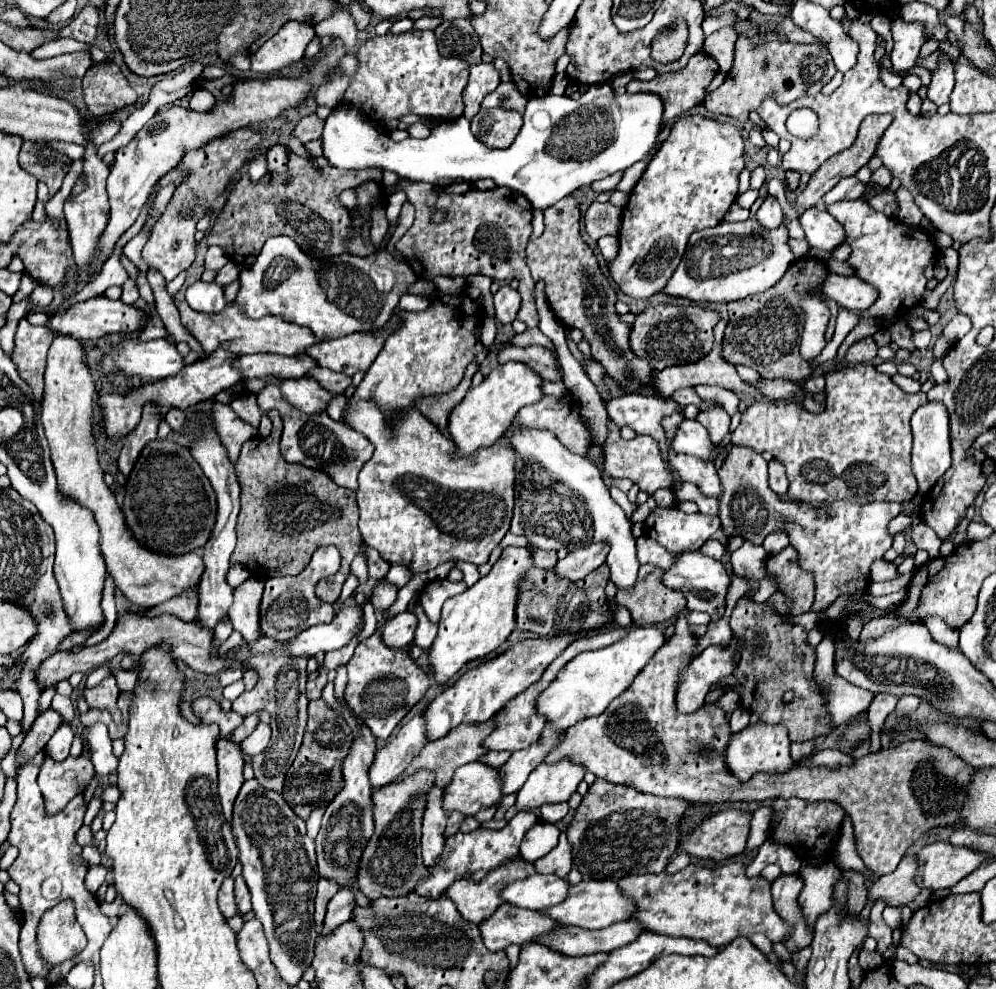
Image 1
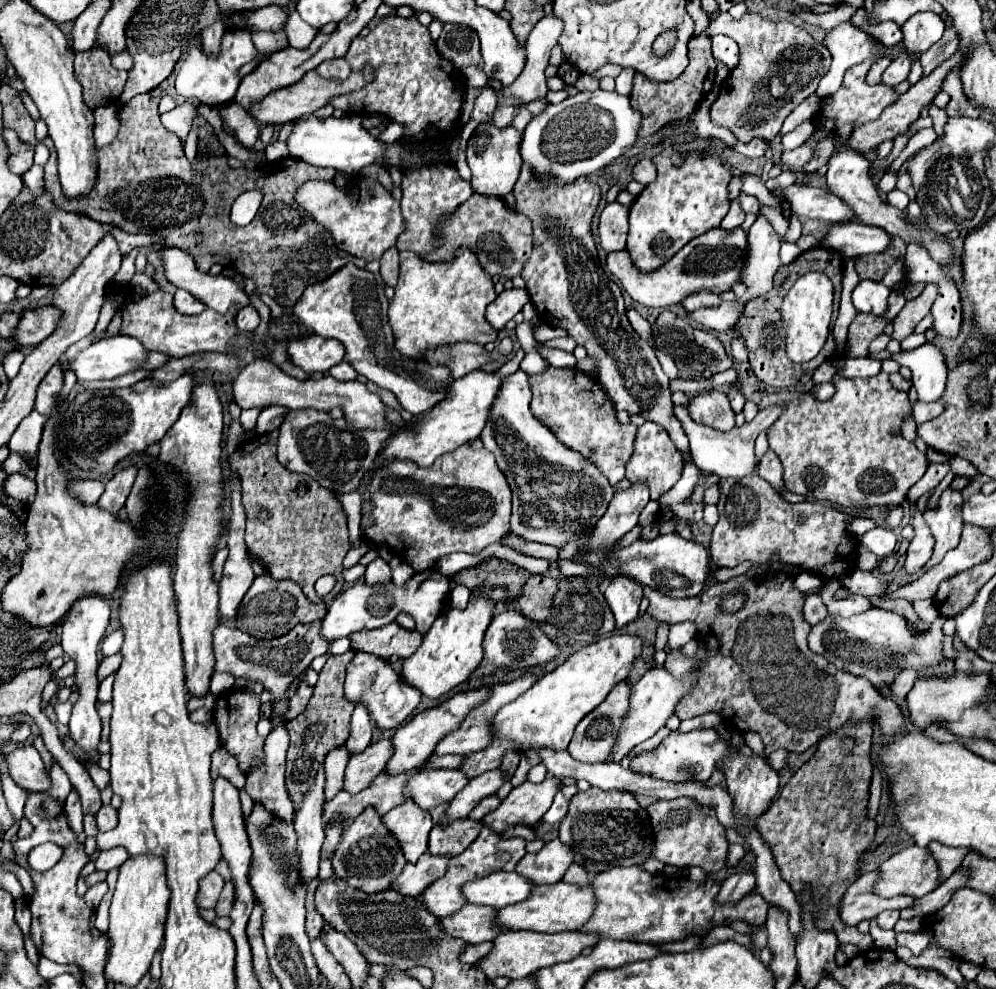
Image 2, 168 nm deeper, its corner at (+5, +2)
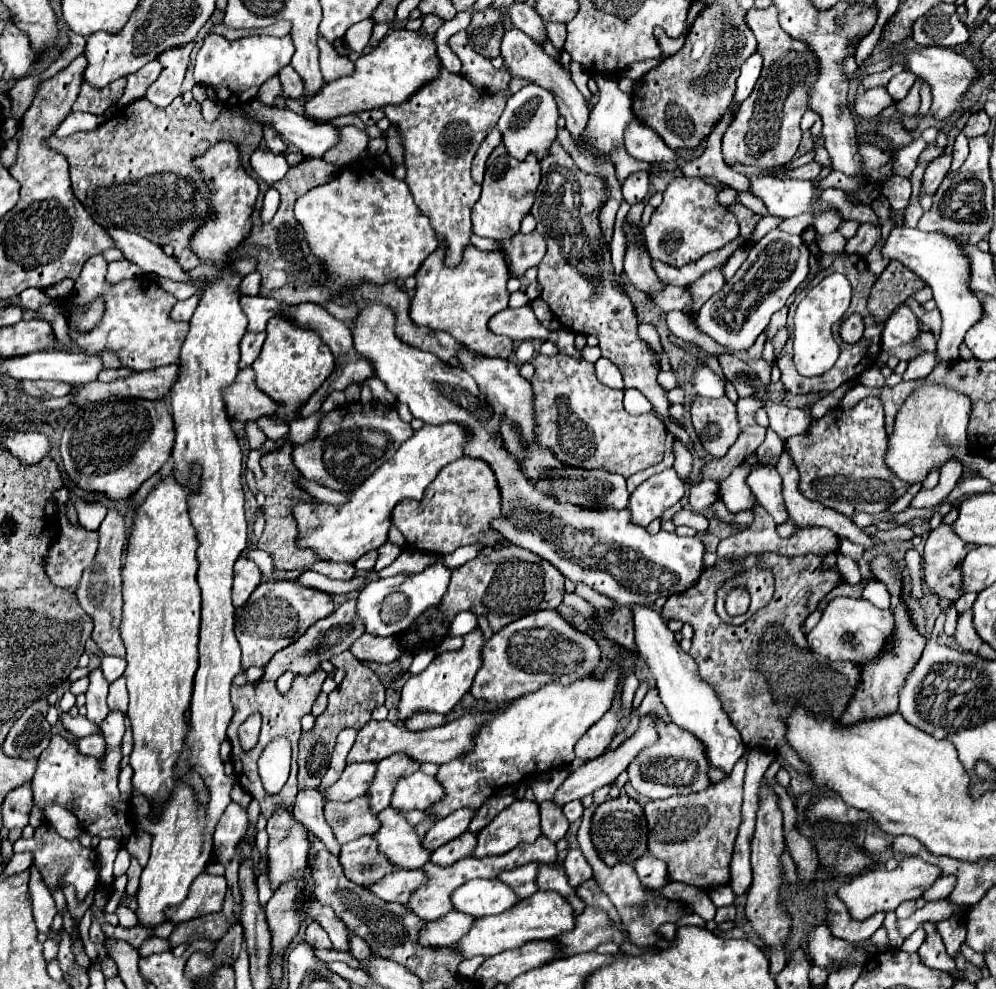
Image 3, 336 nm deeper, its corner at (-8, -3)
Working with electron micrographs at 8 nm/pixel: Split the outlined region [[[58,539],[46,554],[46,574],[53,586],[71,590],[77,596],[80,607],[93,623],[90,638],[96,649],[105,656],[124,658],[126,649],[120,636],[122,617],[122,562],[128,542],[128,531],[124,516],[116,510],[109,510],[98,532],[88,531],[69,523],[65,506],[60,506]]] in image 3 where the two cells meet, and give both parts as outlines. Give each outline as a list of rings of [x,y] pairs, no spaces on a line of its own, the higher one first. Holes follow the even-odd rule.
[[[60,506],[59,513],[59,532],[58,539],[50,546],[46,554],[46,574],[53,586],[62,587],[62,589],[77,590],[84,570],[92,566],[99,545],[99,532],[88,531],[84,527],[77,527],[69,523],[65,516],[65,506]]]
[[[109,510],[105,520],[99,527],[99,545],[92,566],[84,570],[77,590],[80,607],[87,613],[93,623],[93,632],[90,638],[96,644],[96,649],[102,651],[105,656],[124,658],[126,649],[120,636],[122,617],[122,562],[123,553],[128,542],[128,531],[125,529],[124,516],[116,510]]]

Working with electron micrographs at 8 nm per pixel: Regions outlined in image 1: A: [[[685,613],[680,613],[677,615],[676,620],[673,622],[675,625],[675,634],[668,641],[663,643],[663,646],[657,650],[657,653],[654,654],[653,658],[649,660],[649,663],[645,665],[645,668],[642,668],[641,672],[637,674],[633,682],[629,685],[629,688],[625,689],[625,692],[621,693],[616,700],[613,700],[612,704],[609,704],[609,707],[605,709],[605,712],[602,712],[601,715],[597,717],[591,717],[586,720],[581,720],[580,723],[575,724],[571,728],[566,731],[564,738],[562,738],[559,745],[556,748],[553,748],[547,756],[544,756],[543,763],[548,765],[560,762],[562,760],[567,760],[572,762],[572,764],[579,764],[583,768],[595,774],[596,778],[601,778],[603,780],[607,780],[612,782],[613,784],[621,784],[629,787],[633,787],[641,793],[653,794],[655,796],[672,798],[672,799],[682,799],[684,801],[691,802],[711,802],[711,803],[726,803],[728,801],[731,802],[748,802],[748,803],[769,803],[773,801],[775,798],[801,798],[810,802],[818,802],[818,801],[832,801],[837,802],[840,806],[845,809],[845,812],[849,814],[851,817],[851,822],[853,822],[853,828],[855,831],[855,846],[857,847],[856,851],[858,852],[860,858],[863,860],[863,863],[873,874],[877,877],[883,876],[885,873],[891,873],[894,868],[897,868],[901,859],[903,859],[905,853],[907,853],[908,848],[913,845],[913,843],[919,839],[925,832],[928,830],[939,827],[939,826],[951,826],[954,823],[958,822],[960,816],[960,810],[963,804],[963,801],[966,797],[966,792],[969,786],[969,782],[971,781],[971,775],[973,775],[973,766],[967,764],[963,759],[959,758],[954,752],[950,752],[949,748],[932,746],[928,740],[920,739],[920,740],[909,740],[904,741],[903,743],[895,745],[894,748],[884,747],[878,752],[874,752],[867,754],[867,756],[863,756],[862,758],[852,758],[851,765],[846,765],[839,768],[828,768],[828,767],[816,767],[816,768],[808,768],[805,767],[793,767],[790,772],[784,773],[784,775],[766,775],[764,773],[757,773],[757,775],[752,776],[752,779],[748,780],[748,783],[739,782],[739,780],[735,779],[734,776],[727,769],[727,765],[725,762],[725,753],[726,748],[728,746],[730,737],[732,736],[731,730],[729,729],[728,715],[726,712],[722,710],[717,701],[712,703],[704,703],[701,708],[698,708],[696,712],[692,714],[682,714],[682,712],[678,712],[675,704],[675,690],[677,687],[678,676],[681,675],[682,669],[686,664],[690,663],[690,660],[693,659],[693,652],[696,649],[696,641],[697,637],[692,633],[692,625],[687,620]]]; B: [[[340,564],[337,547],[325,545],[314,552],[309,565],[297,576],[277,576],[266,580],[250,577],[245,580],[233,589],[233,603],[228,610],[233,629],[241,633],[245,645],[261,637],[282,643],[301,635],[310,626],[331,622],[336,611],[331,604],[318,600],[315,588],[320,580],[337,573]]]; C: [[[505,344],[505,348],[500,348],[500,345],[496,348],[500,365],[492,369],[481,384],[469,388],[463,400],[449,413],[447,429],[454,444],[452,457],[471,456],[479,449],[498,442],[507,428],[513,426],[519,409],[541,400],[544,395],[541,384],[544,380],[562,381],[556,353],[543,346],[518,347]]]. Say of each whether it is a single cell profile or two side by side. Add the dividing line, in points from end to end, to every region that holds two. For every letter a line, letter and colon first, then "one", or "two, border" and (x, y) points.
A: one
B: two, border (265, 580), (263, 582), (259, 618), (257, 620), (261, 636)
C: two, border (500, 365), (510, 360), (520, 361), (543, 380)

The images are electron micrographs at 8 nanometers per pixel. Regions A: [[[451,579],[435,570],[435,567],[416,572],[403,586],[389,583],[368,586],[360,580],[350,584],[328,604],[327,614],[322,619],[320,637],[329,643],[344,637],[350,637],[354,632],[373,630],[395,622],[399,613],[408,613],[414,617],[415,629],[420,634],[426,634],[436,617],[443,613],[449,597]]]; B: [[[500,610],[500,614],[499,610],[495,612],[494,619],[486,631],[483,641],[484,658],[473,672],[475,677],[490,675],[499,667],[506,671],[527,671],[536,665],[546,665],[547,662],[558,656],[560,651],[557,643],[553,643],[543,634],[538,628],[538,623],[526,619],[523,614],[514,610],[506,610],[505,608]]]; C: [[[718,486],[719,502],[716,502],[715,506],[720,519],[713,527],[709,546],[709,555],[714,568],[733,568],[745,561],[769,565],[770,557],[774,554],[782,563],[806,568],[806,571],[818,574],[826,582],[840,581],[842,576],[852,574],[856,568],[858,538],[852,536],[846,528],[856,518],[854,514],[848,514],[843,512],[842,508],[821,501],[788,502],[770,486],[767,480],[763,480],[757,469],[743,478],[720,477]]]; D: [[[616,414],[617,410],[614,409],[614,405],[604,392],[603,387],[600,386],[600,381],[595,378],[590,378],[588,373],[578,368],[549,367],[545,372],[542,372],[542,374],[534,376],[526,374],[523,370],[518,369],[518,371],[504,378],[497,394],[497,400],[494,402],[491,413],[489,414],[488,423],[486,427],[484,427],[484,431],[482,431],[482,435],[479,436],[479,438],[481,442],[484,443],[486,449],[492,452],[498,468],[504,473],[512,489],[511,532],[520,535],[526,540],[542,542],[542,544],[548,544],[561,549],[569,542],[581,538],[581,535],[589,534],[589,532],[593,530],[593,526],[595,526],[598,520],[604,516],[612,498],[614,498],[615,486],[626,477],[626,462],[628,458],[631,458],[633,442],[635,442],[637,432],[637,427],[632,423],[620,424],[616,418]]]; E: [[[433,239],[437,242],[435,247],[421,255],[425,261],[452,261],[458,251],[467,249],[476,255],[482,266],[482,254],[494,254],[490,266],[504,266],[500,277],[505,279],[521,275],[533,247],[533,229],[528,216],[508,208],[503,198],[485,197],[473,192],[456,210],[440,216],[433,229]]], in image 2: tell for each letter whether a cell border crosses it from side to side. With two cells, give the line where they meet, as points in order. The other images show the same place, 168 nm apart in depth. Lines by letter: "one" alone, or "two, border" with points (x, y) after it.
A: one
B: one
C: one
D: two, border (529, 375), (532, 393), (530, 412), (565, 445), (583, 455), (614, 487)
E: one

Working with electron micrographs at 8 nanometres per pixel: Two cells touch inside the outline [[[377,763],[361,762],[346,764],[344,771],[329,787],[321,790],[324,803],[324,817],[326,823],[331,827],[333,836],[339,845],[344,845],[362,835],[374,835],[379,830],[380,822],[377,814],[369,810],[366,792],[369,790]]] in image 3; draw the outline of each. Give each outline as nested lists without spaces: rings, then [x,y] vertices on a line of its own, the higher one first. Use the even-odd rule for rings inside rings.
[[[361,762],[346,764],[344,771],[329,787],[321,790],[322,798],[326,801],[346,802],[356,797],[366,796],[377,763]]]
[[[366,796],[346,802],[326,801],[324,817],[339,845],[359,839],[362,835],[374,835],[380,826],[377,814],[369,810]]]

